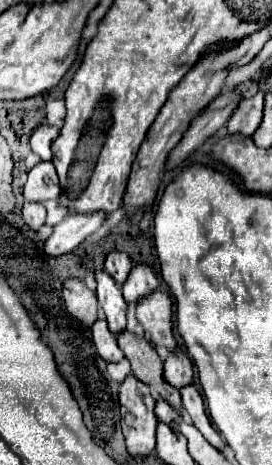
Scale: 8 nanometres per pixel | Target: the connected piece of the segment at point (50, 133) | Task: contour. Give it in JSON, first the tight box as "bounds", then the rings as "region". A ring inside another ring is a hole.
{"bounds":[29,125,59,161],"region":[[[49,125],[37,127],[29,139],[31,151],[37,153],[43,161],[51,161],[51,143],[57,139],[57,135],[59,135],[57,127],[49,127]]]}

